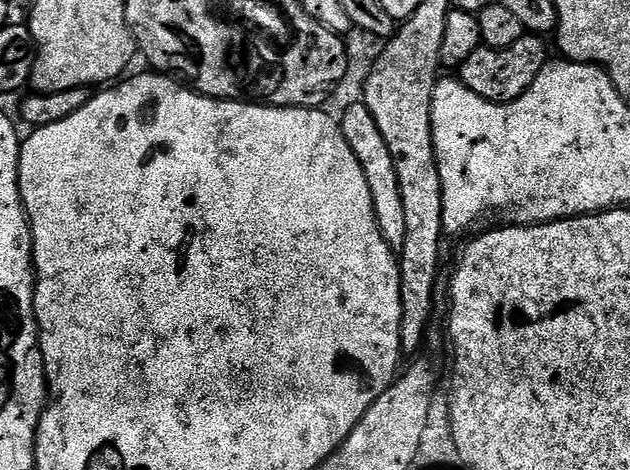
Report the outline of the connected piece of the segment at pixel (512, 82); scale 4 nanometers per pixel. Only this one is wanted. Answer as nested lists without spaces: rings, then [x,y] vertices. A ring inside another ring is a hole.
[[[524,34],[520,42],[510,48],[481,47],[464,62],[460,69],[460,79],[472,94],[480,94],[480,98],[491,100],[494,104],[507,104],[520,98],[536,82],[542,67],[548,63],[546,44],[541,35]]]

